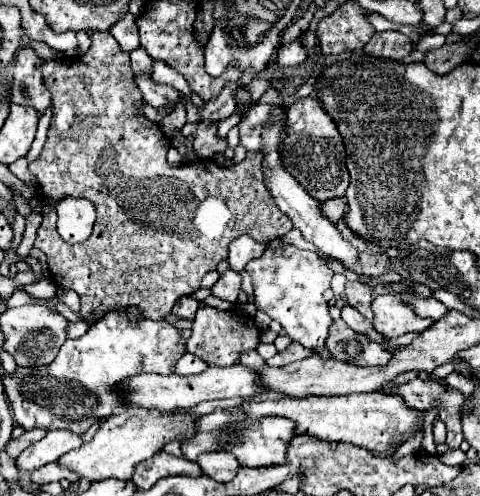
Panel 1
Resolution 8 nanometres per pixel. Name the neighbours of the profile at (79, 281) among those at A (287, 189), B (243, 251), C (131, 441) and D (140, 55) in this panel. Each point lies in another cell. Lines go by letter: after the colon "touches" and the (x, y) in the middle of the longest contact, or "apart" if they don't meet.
A: touches (271, 192)
B: touches (239, 237)
C: apart
D: touches (130, 63)

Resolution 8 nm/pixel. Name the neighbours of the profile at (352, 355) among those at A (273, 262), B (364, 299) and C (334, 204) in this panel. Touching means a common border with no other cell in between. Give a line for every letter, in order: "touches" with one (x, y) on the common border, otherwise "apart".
A: touches (327, 338)
B: apart
C: apart

